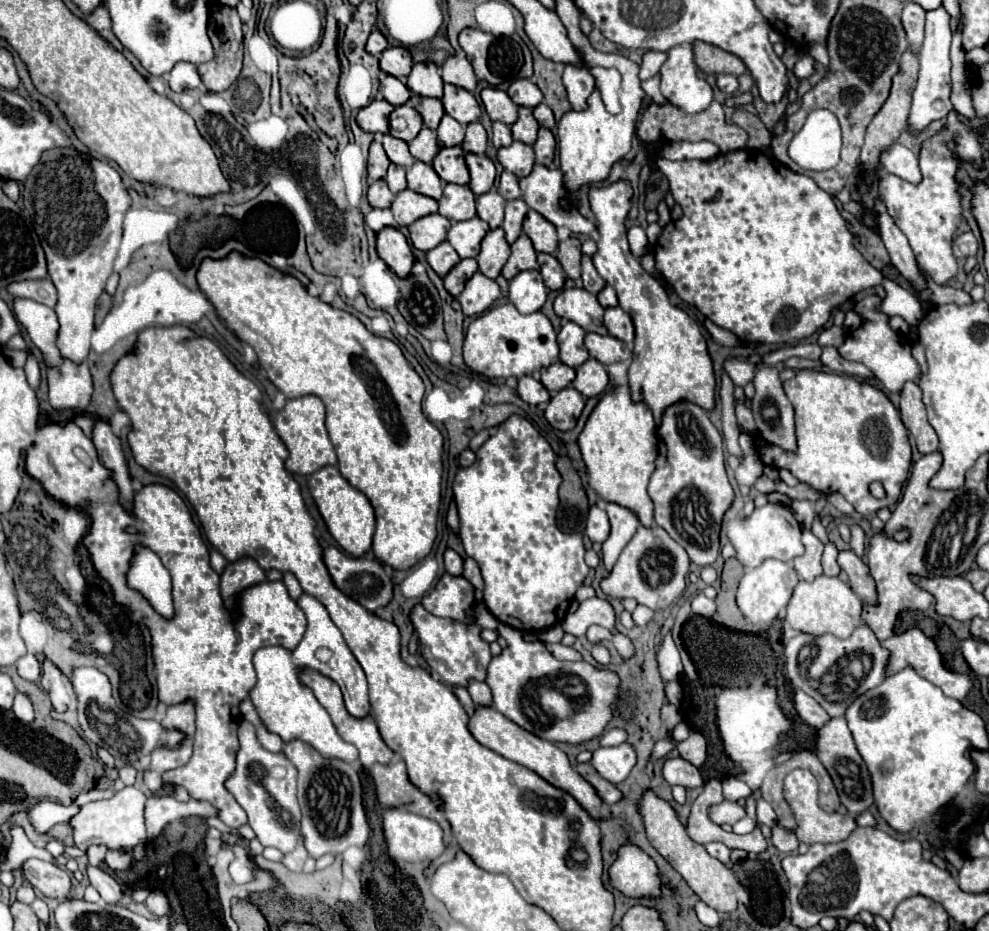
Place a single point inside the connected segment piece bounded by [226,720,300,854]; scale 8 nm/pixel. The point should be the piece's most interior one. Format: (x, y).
(264, 783)

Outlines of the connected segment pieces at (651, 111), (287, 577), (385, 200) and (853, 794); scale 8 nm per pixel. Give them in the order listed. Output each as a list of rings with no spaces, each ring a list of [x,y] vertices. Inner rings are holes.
[[[716,100],[704,112],[698,112],[698,114],[686,114],[680,108],[672,106],[672,104],[664,104],[664,106],[650,104],[648,110],[642,114],[642,122],[638,126],[638,138],[648,142],[648,144],[658,142],[660,138],[664,138],[664,142],[676,142],[676,140],[698,142],[698,140],[708,140],[708,142],[714,142],[720,148],[722,154],[748,148],[746,146],[748,134],[740,126],[736,126],[736,124],[728,124],[726,126],[724,110],[722,110],[722,106]]]
[[[290,572],[284,574],[284,584],[288,588],[288,594],[292,600],[298,600],[302,596],[302,588],[300,588],[300,582],[296,580],[296,576],[292,576]]]
[[[376,180],[374,184],[370,184],[368,202],[372,208],[390,208],[392,200],[394,200],[394,194],[390,192],[390,188],[384,180]]]
[[[832,718],[828,724],[824,724],[818,730],[818,758],[822,760],[822,764],[830,772],[834,786],[840,794],[840,800],[850,814],[858,816],[864,810],[868,810],[870,806],[874,806],[872,780],[870,780],[870,774],[868,774],[868,768],[866,768],[862,756],[856,750],[856,744],[854,744],[852,734],[848,730],[846,718]]]

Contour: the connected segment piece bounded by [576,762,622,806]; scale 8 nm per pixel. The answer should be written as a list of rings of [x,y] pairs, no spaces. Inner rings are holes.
[[[586,762],[586,764],[578,764],[578,766],[576,766],[576,772],[578,772],[580,776],[584,776],[584,778],[598,790],[600,798],[602,798],[608,806],[612,806],[612,804],[616,804],[618,800],[622,800],[622,792],[620,792],[612,782],[604,780],[604,778],[592,768],[590,762]]]

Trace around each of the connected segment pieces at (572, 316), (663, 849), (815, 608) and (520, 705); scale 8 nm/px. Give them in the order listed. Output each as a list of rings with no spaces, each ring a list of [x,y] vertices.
[[[584,288],[562,290],[558,294],[558,298],[554,300],[554,312],[560,318],[566,318],[570,322],[576,322],[586,332],[606,334],[606,326],[602,322],[604,308],[596,300],[596,296],[590,294]]]
[[[652,790],[642,792],[640,804],[638,804],[642,822],[646,826],[646,836],[650,844],[670,862],[670,866],[688,882],[688,886],[698,894],[702,902],[712,906],[718,912],[734,912],[736,910],[736,892],[738,892],[738,880],[732,874],[728,866],[724,866],[720,860],[712,858],[702,844],[696,844],[682,822],[678,820],[676,810],[662,798],[658,798]]]
[[[816,576],[812,582],[798,582],[794,588],[794,596],[788,604],[786,622],[806,634],[818,636],[818,634],[834,634],[838,638],[848,638],[856,626],[860,626],[862,616],[862,600],[854,594],[848,582],[840,580],[838,576]]]
[[[500,624],[498,634],[508,642],[500,656],[488,666],[486,684],[494,696],[494,708],[520,728],[548,742],[584,744],[598,738],[612,720],[612,704],[620,694],[620,678],[616,672],[596,668],[588,662],[556,660],[542,642],[524,642],[522,634]]]

